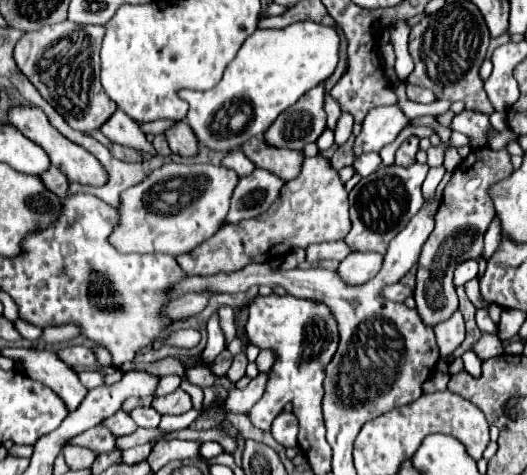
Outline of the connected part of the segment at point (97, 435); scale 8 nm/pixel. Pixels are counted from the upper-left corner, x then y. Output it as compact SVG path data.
M94 426L94 428L82 432L80 436L70 438L70 442L66 446L88 446L96 454L102 454L102 452L108 454L116 448L116 442L114 442L114 436L104 426Z

